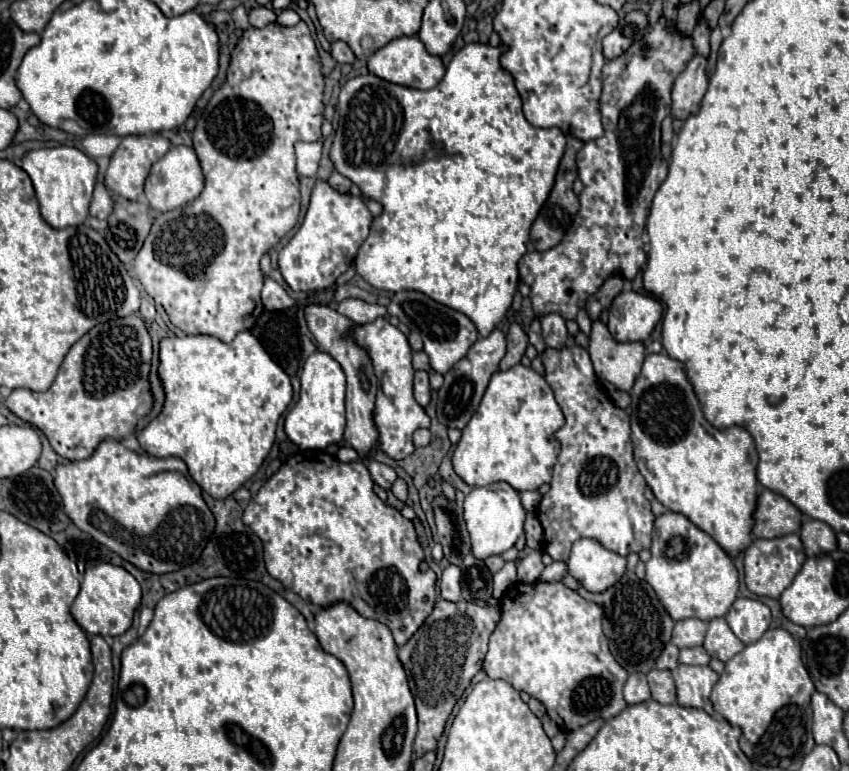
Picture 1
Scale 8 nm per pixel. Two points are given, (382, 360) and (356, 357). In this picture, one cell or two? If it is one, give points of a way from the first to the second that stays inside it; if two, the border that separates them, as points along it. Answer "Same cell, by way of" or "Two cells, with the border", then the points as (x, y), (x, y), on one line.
Two cells, with the border (360, 325), (354, 331), (354, 337), (359, 346), (365, 347), (369, 351), (374, 371), (378, 378), (378, 390), (373, 414)

